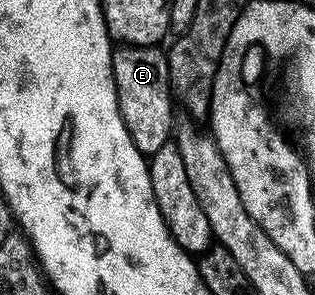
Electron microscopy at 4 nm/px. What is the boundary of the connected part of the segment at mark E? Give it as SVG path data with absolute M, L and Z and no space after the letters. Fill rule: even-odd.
M125 44L119 45L112 54L116 100L120 108L120 116L124 120L124 128L128 128L128 136L132 136L132 144L136 144L139 152L147 156L164 148L164 144L171 141L176 129L176 121L174 122L176 99L170 88L170 65L166 56L167 51L158 46L127 46Z

